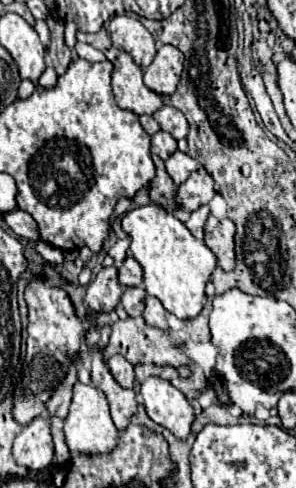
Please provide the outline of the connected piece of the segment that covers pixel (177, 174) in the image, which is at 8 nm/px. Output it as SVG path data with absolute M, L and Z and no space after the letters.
M176 150L176 152L166 160L166 170L168 170L168 174L170 174L170 178L174 180L176 186L180 186L180 184L190 176L190 172L198 170L198 166L200 166L200 164L198 164L194 158L190 158L188 154L184 154L184 152L180 152L180 150Z

